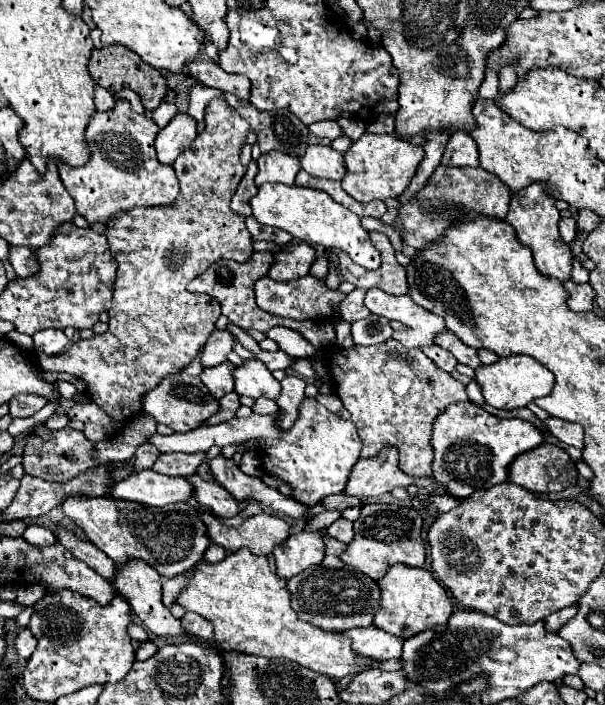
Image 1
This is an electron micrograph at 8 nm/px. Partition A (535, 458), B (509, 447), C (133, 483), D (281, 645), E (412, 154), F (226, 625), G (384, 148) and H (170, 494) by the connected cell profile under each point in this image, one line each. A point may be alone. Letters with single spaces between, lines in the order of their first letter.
A
B
C H
D F
E G

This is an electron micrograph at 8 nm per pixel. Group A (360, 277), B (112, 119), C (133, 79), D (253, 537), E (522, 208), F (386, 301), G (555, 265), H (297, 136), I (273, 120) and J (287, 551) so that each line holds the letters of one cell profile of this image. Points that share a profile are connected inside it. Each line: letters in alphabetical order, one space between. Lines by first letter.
A
B
C
D
E G
F
H I
J

